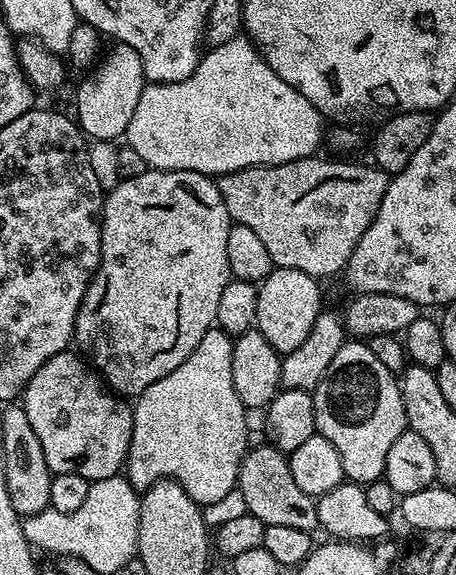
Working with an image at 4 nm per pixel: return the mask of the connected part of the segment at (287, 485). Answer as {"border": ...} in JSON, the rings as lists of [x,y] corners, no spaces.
{"border":[[[271,445],[263,446],[253,446],[245,451],[244,460],[240,463],[238,489],[242,493],[242,501],[246,501],[247,514],[258,517],[265,527],[287,525],[293,529],[315,532],[318,527],[316,499],[298,489],[290,473],[288,455]]]}

